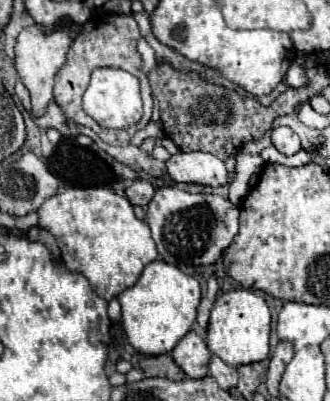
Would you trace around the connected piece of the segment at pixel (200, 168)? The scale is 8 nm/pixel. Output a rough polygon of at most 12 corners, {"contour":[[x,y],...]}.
{"contour":[[178,152],[166,162],[174,182],[224,186],[228,172],[208,152]]}

